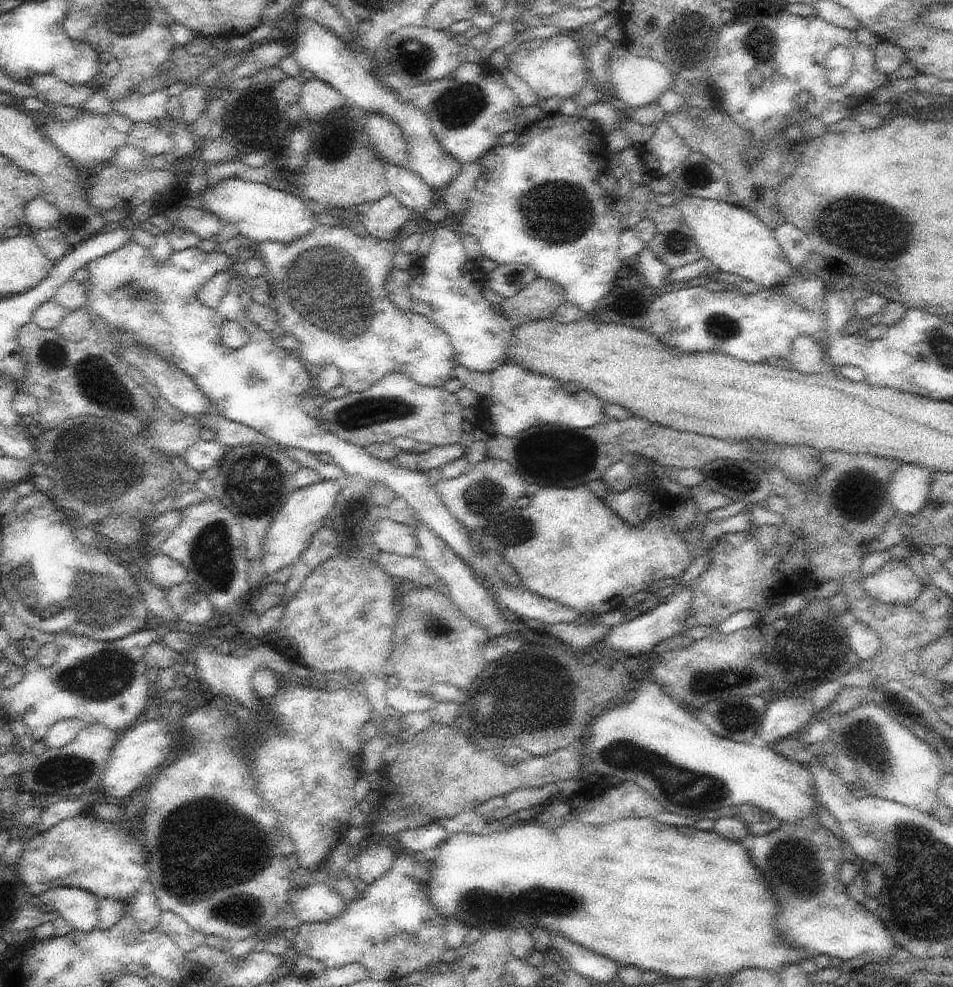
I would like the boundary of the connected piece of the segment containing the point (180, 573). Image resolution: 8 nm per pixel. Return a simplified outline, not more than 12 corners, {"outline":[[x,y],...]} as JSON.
{"outline":[[160,550],[144,568],[148,577],[168,591],[186,581],[188,570]]}

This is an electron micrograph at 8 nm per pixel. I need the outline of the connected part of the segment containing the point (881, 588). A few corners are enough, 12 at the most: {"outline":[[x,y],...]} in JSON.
{"outline":[[888,561],[862,584],[872,598],[914,604],[923,589],[910,563]]}

